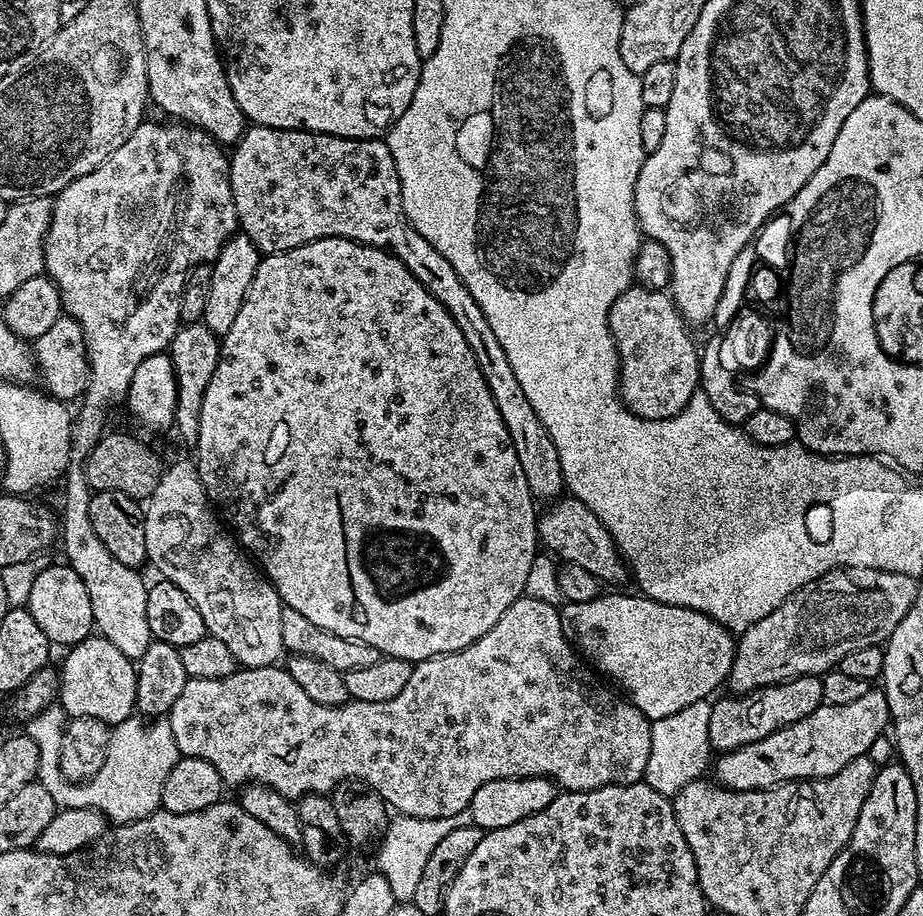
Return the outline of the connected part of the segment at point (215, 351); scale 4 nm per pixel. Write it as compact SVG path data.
M202 322L198 324L181 323L180 329L174 334L167 355L173 362L174 378L177 379L177 404L174 410L174 431L180 435L180 440L188 446L195 445L198 438L198 426L202 418L202 398L206 394L206 386L210 386L210 378L214 378L214 366L218 366L220 357L221 337L216 336Z

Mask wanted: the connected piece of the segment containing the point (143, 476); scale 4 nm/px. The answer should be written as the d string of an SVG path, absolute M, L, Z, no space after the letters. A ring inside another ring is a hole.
M109 431L96 443L84 462L84 473L93 492L126 494L137 502L147 501L154 494L164 470L165 465L160 464L159 454L128 432Z

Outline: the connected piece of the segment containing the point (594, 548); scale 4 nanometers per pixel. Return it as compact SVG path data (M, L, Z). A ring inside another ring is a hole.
M568 494L555 502L549 503L548 508L539 513L538 516L538 540L541 545L549 548L547 551L553 557L561 556L559 559L565 564L582 566L582 570L590 570L605 585L620 586L630 576L630 569L624 562L624 557L616 549L614 538L602 526L602 522L582 501Z

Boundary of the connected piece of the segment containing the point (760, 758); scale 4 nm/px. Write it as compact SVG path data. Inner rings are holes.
M870 690L846 706L823 703L814 714L802 718L802 722L794 722L750 746L717 755L714 780L739 792L775 788L777 784L798 780L821 780L830 774L838 774L846 762L867 756L870 746L874 746L874 738L885 735L889 728L890 706L883 691Z

